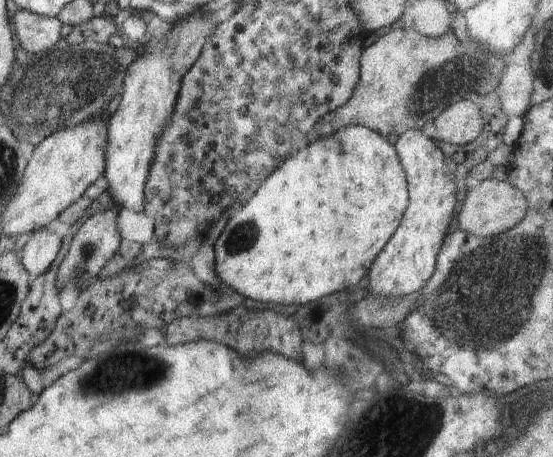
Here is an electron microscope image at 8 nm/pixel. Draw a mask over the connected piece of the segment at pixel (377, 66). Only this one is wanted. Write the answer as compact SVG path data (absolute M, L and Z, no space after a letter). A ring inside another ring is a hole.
M391 29L384 36L378 37L374 44L364 48L360 59L359 83L353 90L352 98L335 111L326 113L311 130L307 142L328 136L350 125L369 128L380 133L385 139L390 134L400 136L408 129L422 129L426 122L432 122L440 116L448 105L466 99L469 94L480 96L497 93L508 59L507 54L489 51L488 47L468 37L468 34L463 41L459 41L452 30L439 37L430 37L415 29Z

